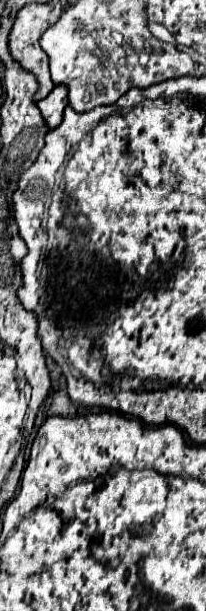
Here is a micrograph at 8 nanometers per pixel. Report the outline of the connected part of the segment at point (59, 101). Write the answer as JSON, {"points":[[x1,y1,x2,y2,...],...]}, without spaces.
{"points":[[65,86,53,88,53,92,45,100,41,100,37,104,45,124,49,124,49,130,53,130,53,128,57,128,61,124,65,106,67,106,67,88]]}

